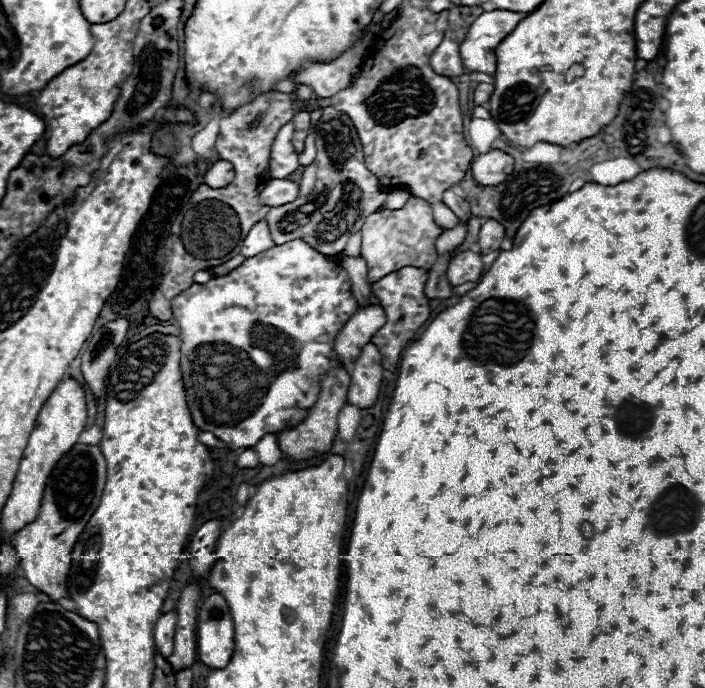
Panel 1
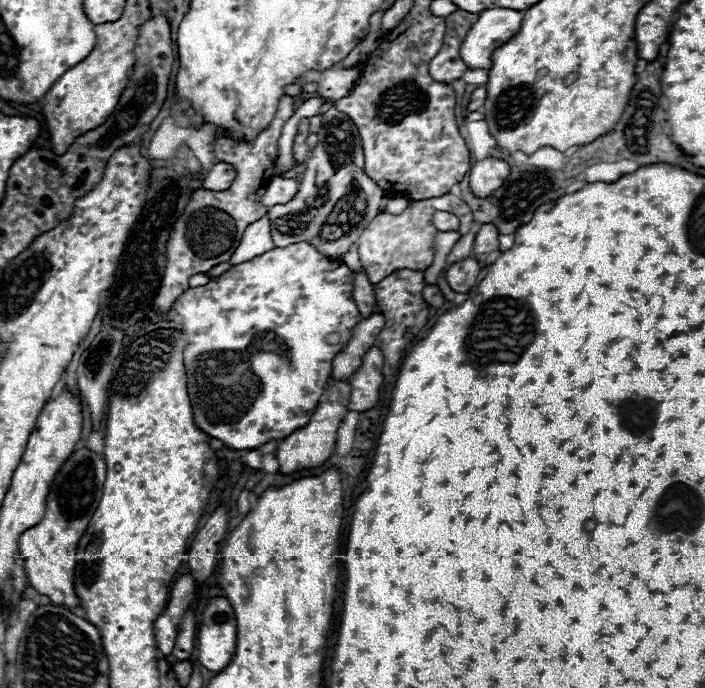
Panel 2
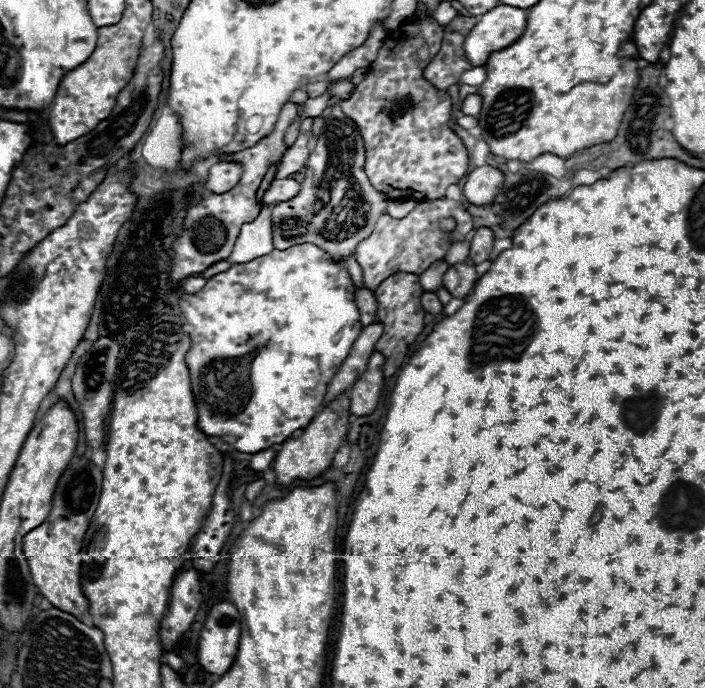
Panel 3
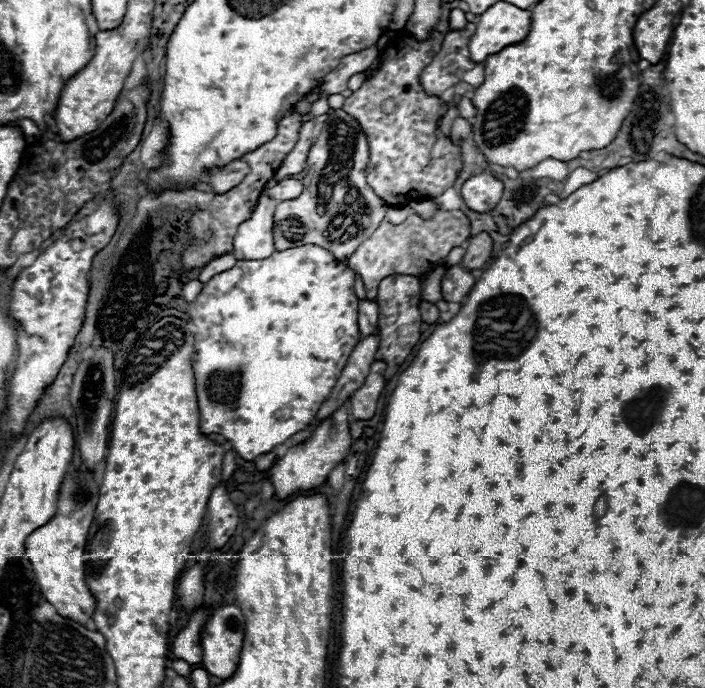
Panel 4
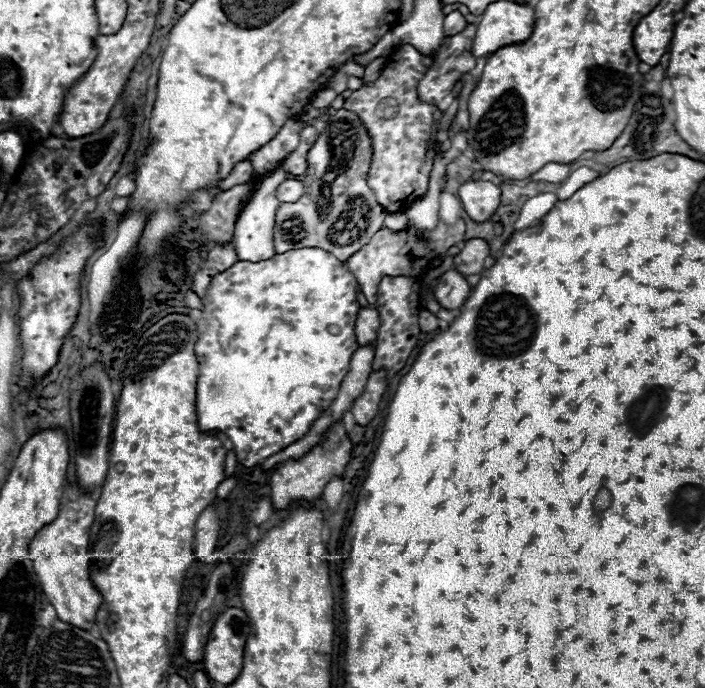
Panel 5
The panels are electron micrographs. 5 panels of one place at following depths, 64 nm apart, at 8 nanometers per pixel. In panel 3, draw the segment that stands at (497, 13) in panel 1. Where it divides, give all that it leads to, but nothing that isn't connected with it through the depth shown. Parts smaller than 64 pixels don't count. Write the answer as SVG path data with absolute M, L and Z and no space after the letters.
M498 4L484 12L464 42L466 58L472 66L484 66L490 52L498 52L516 42L528 22L528 12L522 8Z

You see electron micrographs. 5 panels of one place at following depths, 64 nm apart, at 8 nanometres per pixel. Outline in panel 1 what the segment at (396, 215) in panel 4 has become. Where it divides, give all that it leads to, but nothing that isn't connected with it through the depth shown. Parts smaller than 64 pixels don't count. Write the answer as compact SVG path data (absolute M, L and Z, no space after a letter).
M394 188L388 192L388 198L386 198L386 204L384 208L388 210L400 210L410 198L410 192L408 190L402 190L402 188Z

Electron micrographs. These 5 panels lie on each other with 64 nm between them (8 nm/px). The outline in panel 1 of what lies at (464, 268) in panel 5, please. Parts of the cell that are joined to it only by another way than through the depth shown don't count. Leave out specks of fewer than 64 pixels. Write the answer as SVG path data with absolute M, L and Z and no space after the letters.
M488 220L482 224L480 234L478 234L478 242L476 248L480 254L488 254L492 250L500 250L500 242L504 240L504 228L500 222L496 220Z

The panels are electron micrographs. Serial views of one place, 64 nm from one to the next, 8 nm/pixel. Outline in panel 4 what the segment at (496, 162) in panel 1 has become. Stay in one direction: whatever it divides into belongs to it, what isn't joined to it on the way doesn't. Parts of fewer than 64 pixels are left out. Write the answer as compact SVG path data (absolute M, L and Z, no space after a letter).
M482 172L482 174L476 174L470 180L466 180L460 194L462 194L464 204L470 210L484 214L484 212L490 212L492 208L496 208L496 204L500 202L502 182L488 176L486 172Z

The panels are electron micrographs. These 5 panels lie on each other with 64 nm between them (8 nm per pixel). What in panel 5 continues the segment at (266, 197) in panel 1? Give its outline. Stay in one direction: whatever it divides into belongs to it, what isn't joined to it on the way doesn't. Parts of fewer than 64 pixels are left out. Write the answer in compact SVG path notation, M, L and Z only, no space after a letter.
M286 180L276 190L276 198L280 202L296 202L302 196L302 192L304 192L304 186L302 186L300 180Z

